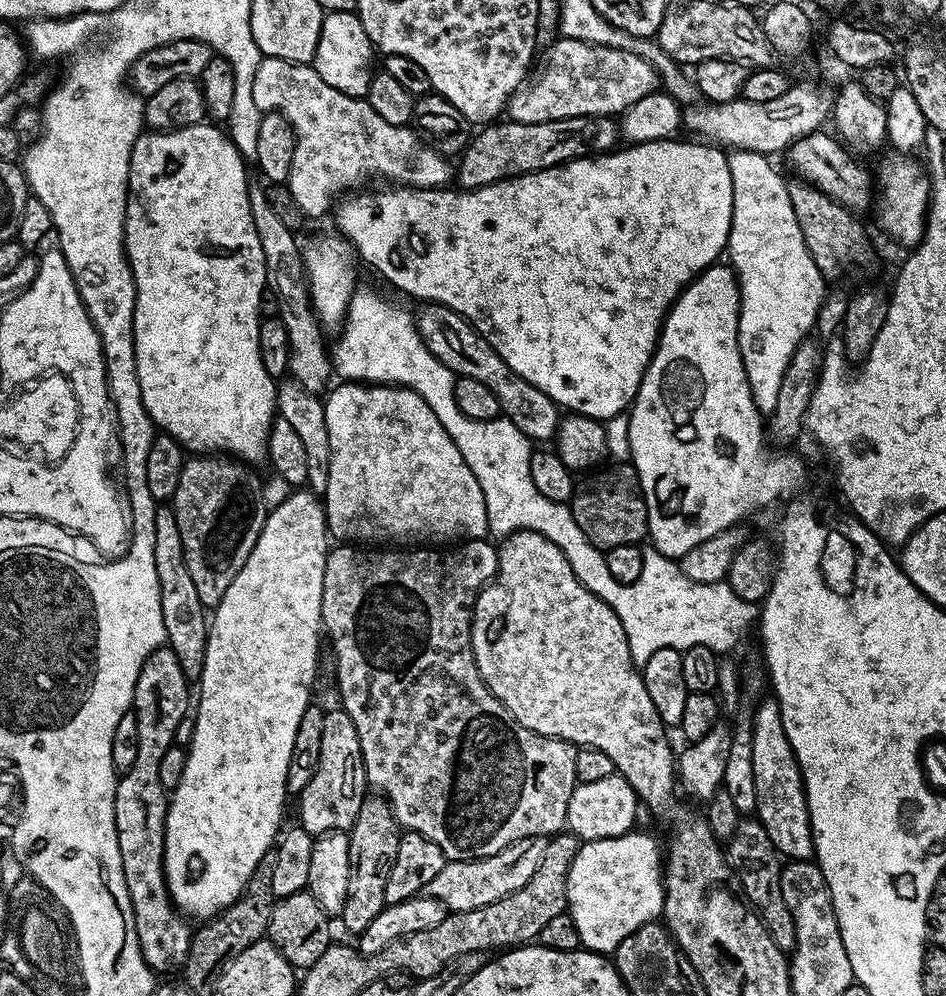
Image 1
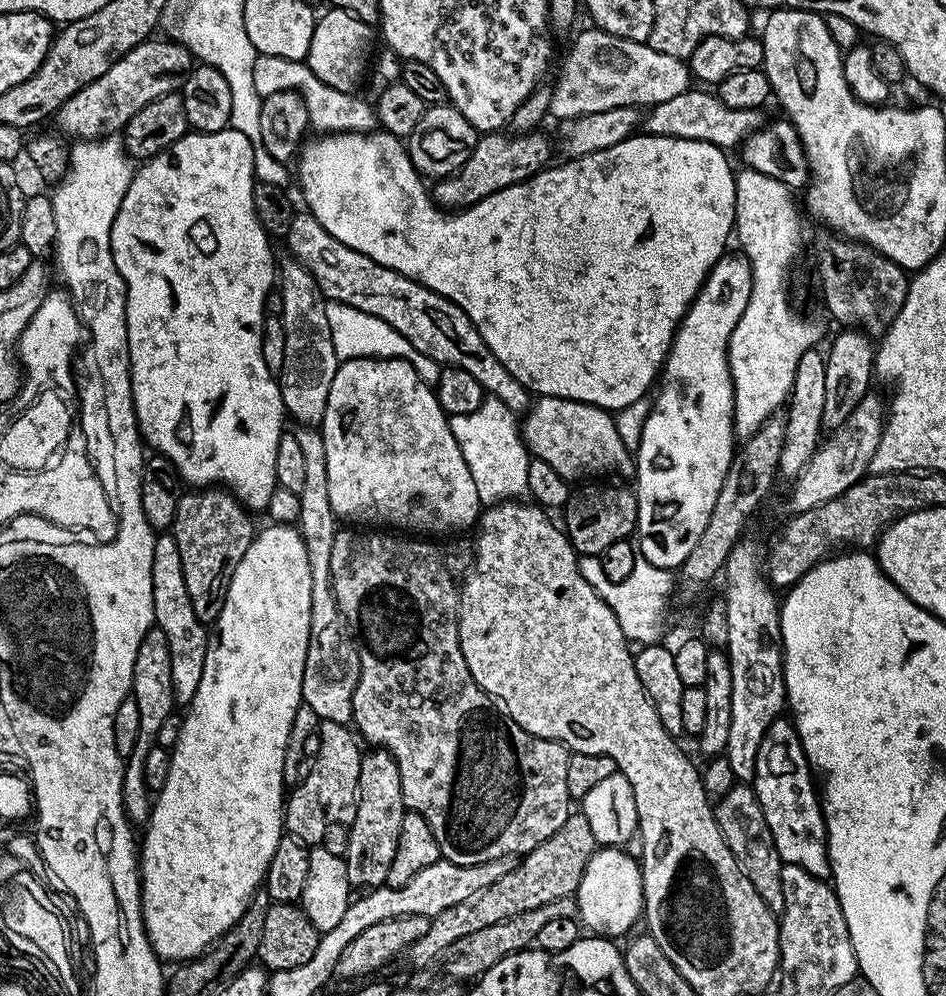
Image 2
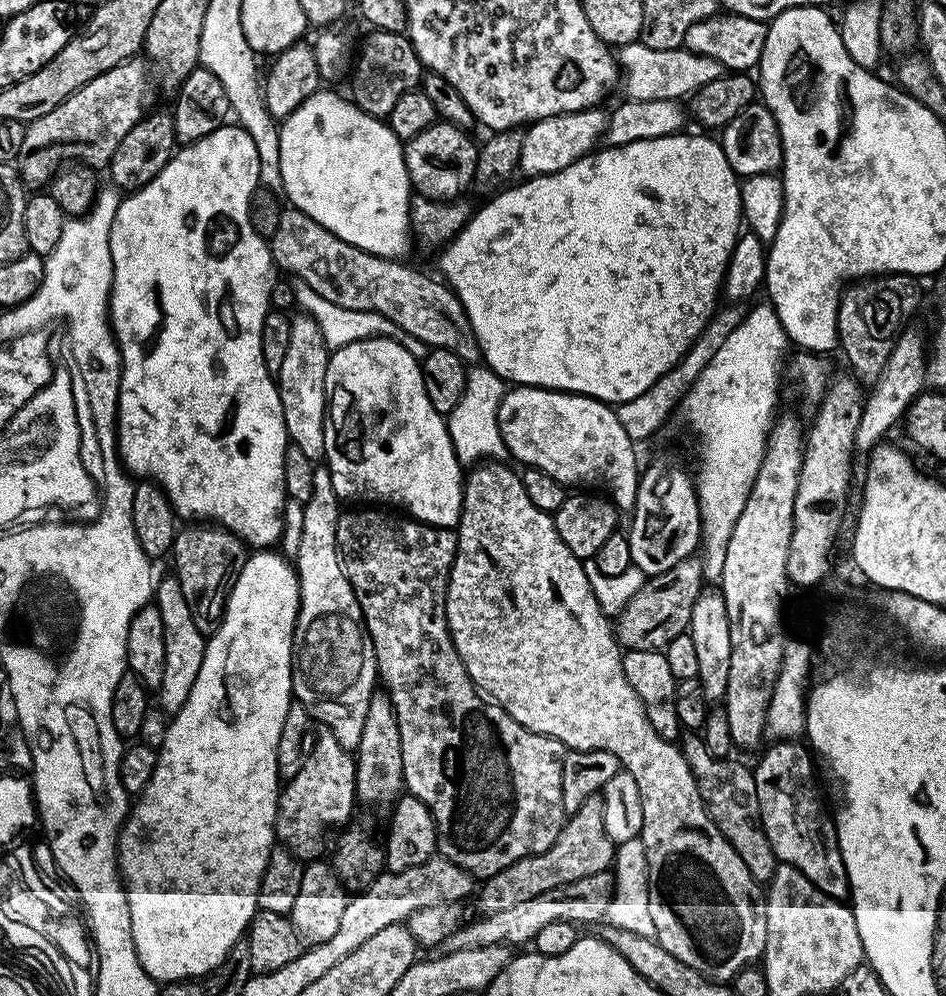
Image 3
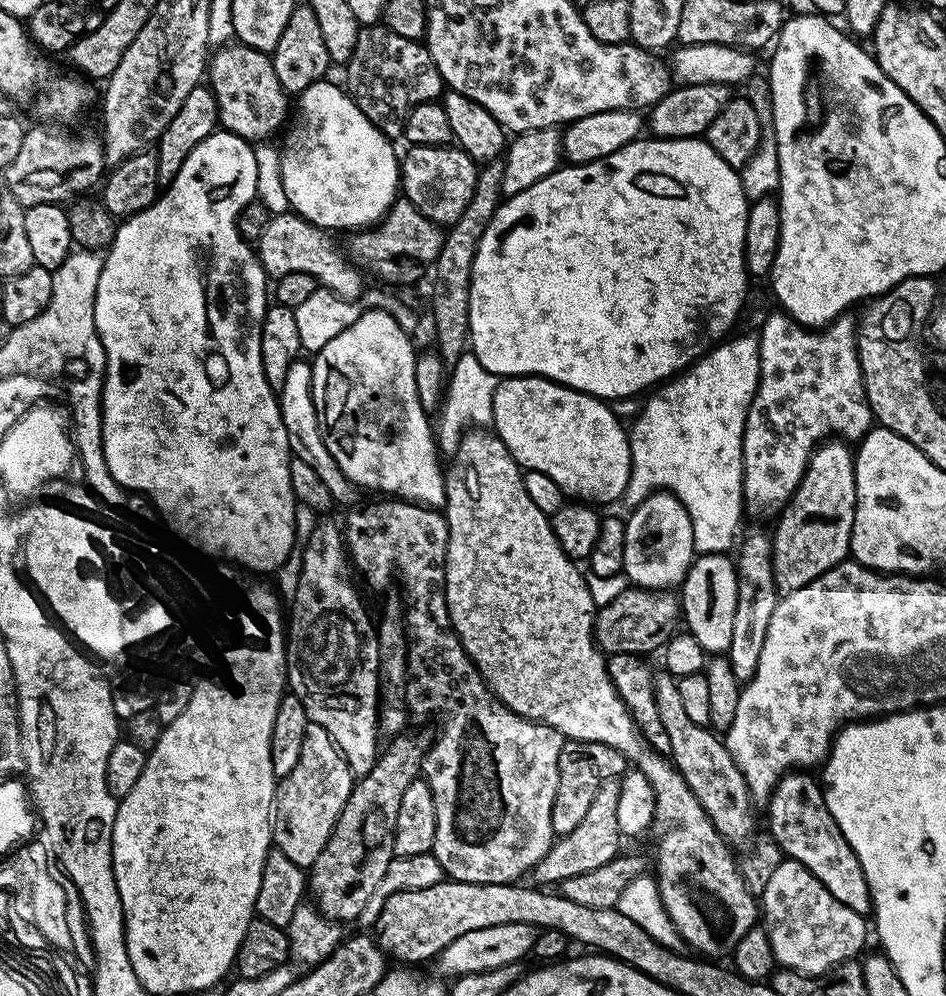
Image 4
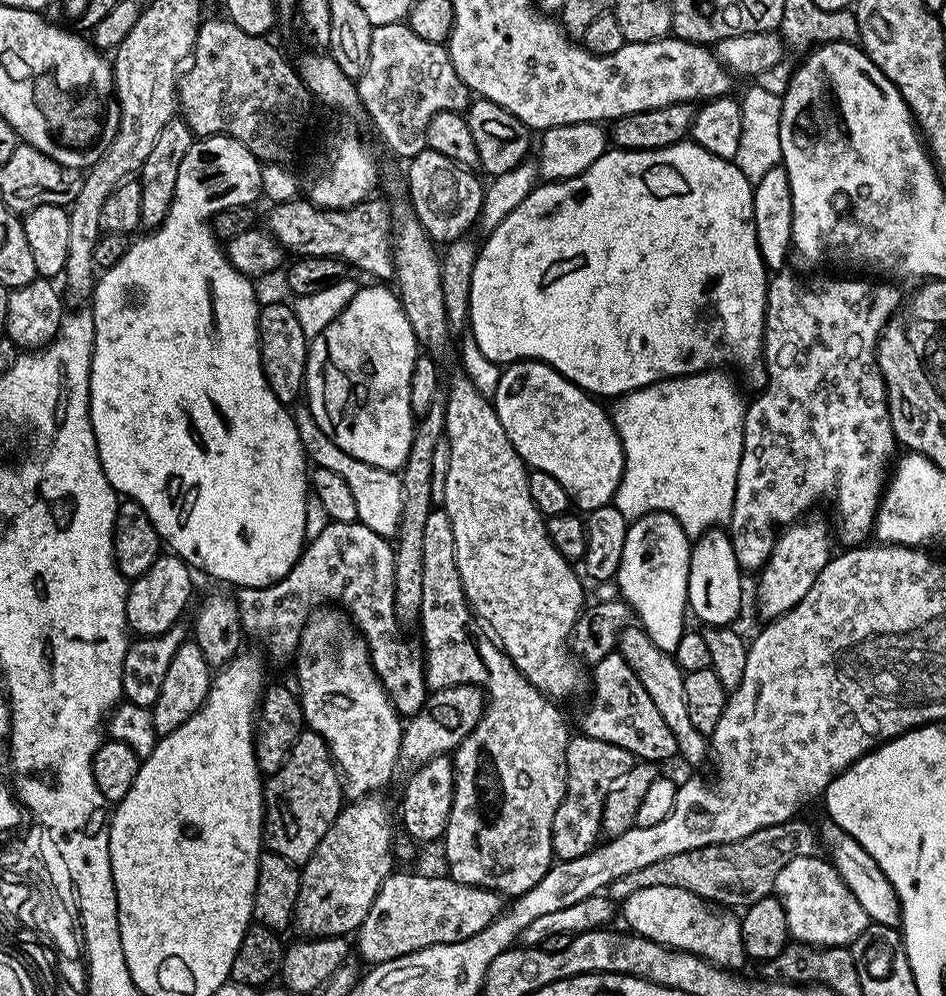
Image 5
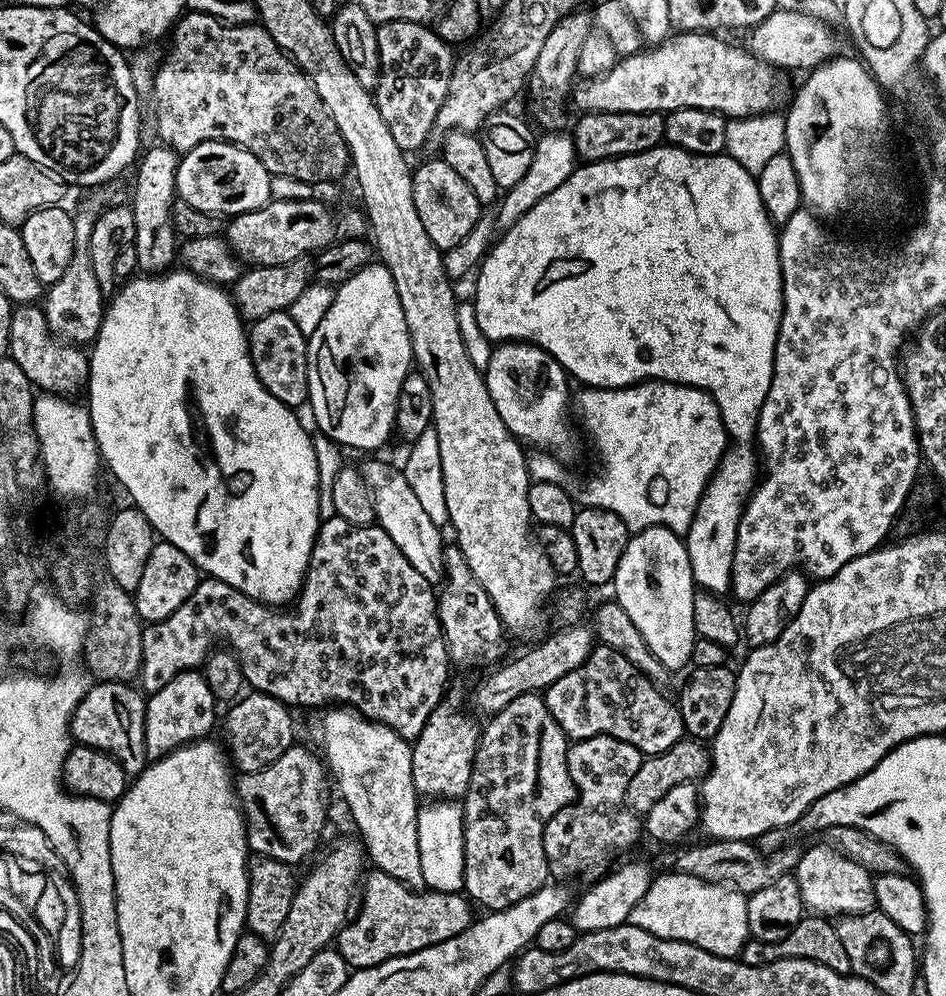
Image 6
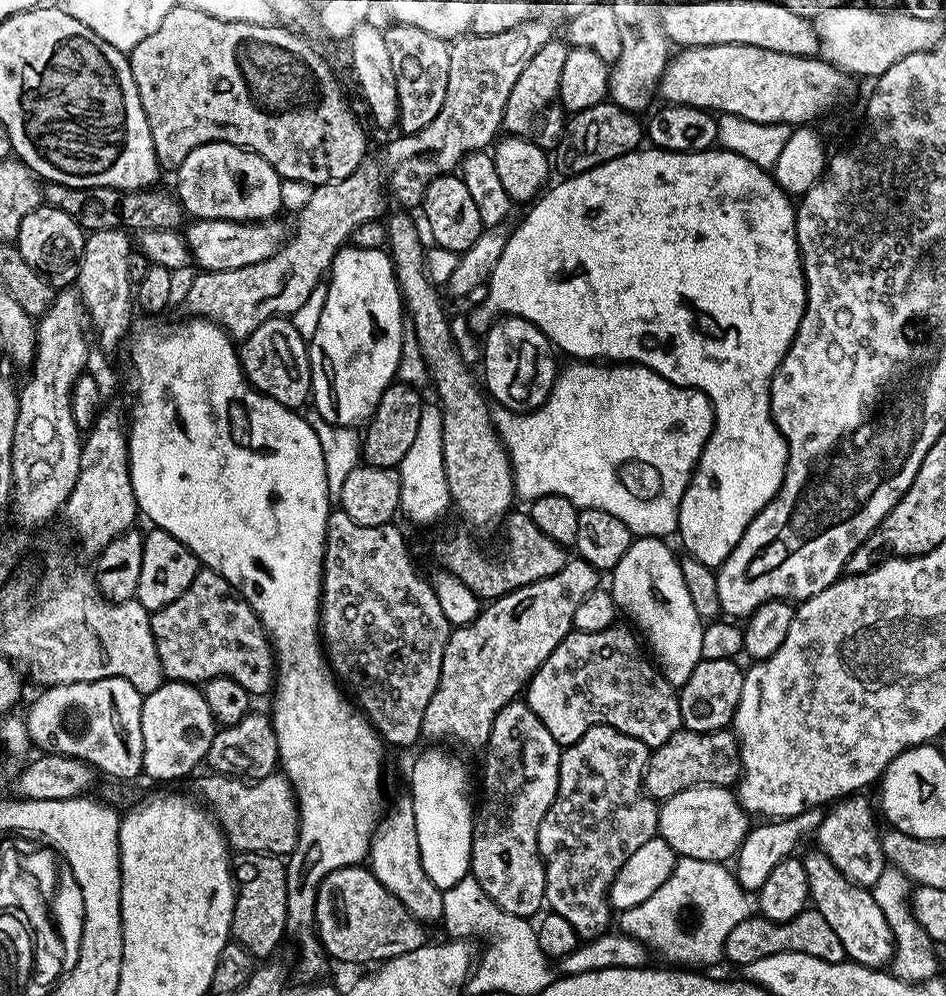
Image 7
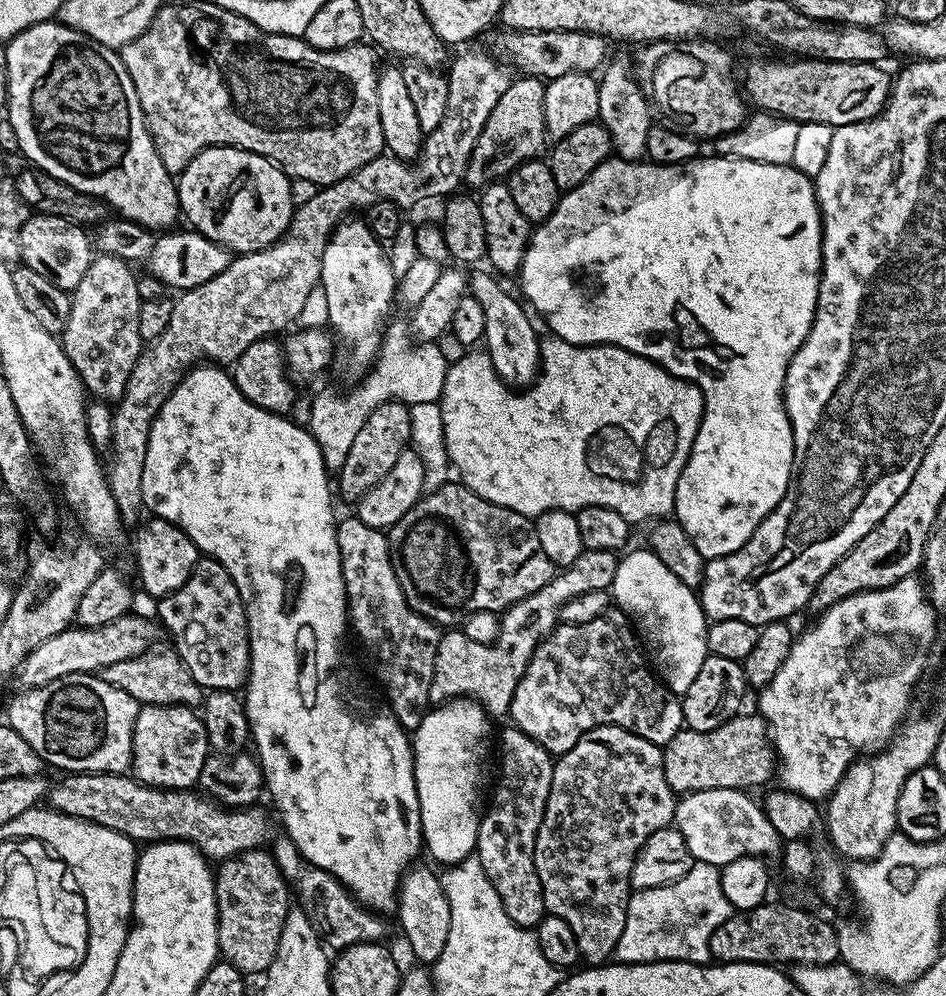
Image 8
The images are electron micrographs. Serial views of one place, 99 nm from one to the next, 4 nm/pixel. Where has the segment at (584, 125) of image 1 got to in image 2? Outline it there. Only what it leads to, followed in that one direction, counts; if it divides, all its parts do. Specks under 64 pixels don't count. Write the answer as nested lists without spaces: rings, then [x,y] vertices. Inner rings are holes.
[[[507,131],[485,132],[477,139],[474,150],[466,162],[453,176],[446,176],[435,181],[431,185],[430,195],[436,207],[445,210],[463,210],[482,202],[490,194],[494,194],[503,188],[509,188],[531,176],[536,176],[549,167],[554,152],[554,144],[543,136],[543,131],[521,132],[509,134]]]

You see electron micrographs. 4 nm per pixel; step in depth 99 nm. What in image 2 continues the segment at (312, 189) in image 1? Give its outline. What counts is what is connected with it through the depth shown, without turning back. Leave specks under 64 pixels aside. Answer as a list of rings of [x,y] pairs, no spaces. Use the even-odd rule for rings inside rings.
[[[257,55],[254,62],[254,90],[263,98],[279,92],[296,92],[306,102],[308,123],[317,133],[333,132],[371,132],[377,127],[378,121],[371,103],[352,92],[336,90],[316,78],[304,60],[291,60],[277,56]]]

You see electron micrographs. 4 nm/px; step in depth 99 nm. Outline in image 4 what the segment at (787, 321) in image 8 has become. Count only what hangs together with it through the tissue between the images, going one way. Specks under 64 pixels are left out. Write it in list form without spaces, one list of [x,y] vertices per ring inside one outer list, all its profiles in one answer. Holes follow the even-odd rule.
[[[641,138],[622,146],[622,150],[614,150],[614,154],[606,158],[598,158],[589,164],[557,168],[546,178],[534,182],[534,186],[522,190],[522,194],[501,199],[494,218],[490,218],[490,226],[486,226],[478,242],[470,282],[470,351],[478,358],[478,362],[482,362],[482,366],[486,366],[486,370],[498,378],[544,376],[548,380],[555,380],[557,384],[564,384],[567,388],[586,392],[589,396],[603,398],[608,402],[613,402],[619,396],[632,396],[643,388],[651,389],[683,373],[689,365],[705,355],[709,345],[723,341],[733,331],[731,328],[744,308],[750,283],[748,267],[744,261],[749,207],[750,201],[742,190],[739,171],[718,158],[718,154],[714,154],[704,138]],[[722,552],[697,555],[688,567],[678,597],[682,605],[683,623],[688,623],[685,624],[687,631],[698,638],[698,646],[702,646],[708,654],[727,653],[730,638],[734,638],[734,610],[738,606],[738,582],[733,557]]]

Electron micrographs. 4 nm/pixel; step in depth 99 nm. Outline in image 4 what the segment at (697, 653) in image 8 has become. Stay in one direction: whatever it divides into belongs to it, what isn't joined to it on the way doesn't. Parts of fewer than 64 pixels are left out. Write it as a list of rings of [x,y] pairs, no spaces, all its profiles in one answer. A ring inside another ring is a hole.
[[[653,492],[635,505],[631,512],[632,517],[627,517],[624,525],[626,550],[623,575],[637,588],[672,590],[683,585],[684,576],[694,559],[694,530],[690,526],[686,506],[682,506],[671,492]]]

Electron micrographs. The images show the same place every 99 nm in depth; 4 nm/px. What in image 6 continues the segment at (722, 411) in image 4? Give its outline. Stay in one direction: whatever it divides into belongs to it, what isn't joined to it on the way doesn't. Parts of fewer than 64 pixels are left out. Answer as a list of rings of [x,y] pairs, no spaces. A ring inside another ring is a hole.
[[[645,380],[627,388],[584,386],[579,390],[574,408],[580,411],[580,420],[600,455],[600,473],[589,482],[583,503],[589,508],[609,508],[626,522],[632,534],[647,528],[668,528],[675,536],[687,537],[698,502],[730,447],[715,398],[702,388],[662,380]]]

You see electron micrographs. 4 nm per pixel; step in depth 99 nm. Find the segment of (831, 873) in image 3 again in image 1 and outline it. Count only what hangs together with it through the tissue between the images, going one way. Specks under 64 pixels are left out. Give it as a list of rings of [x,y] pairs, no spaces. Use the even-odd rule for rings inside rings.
[[[774,698],[768,700],[761,699],[760,705],[756,708],[756,713],[750,716],[752,721],[752,749],[754,750],[754,786],[758,790],[758,802],[756,812],[760,825],[770,834],[770,842],[774,842],[777,852],[781,857],[789,861],[812,860],[816,847],[812,841],[812,827],[810,826],[810,814],[808,813],[808,803],[804,793],[804,779],[800,773],[798,762],[794,758],[794,750],[786,738],[786,730],[782,726],[782,714],[780,704]]]

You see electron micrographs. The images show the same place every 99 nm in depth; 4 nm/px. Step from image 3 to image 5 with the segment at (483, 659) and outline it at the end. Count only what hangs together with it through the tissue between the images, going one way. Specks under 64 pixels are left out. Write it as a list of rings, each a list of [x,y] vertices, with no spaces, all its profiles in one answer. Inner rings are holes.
[[[459,375],[446,384],[448,401],[444,434],[448,446],[448,469],[442,485],[442,510],[454,526],[456,561],[464,596],[476,619],[486,625],[504,653],[511,658],[513,666],[539,692],[560,702],[563,696],[572,696],[580,688],[581,665],[568,647],[574,622],[586,607],[581,577],[578,572],[576,577],[572,569],[575,567],[558,554],[548,536],[546,518],[538,506],[534,506],[534,498],[530,498],[529,469],[514,450],[510,438],[506,438],[506,430],[502,430],[502,422],[498,422],[495,403],[483,396],[467,375]]]

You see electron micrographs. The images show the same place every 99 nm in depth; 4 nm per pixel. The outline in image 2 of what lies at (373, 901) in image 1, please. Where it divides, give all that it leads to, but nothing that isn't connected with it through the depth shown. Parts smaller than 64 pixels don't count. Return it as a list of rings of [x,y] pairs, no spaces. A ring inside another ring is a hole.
[[[373,747],[360,758],[356,813],[347,825],[348,852],[344,856],[348,877],[353,889],[371,890],[387,885],[390,865],[398,854],[398,833],[405,814],[402,798],[402,778],[398,778],[398,762],[387,748]],[[372,751],[372,752],[368,752]]]

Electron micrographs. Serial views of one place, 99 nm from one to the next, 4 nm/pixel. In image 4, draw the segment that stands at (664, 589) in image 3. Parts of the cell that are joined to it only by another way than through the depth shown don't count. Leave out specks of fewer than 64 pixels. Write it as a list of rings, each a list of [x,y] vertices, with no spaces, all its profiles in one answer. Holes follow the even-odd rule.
[[[629,586],[610,602],[599,605],[594,621],[596,646],[608,656],[614,654],[659,653],[677,629],[680,620],[679,597],[671,591]]]

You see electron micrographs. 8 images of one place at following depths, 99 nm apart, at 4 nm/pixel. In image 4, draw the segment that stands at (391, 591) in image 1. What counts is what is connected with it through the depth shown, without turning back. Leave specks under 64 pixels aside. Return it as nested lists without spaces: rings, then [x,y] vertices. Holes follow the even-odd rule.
[[[384,498],[381,504],[368,504],[365,508],[356,508],[348,516],[348,521],[343,521],[342,535],[346,541],[347,551],[356,559],[358,567],[364,571],[368,584],[372,588],[384,588],[392,580],[395,572],[400,572],[400,580],[408,591],[406,595],[406,619],[408,621],[408,710],[416,712],[444,712],[444,729],[440,737],[429,747],[424,754],[422,765],[423,779],[428,781],[430,790],[434,794],[434,806],[438,814],[438,826],[434,830],[434,846],[432,855],[438,858],[445,877],[458,882],[471,884],[515,884],[521,878],[527,877],[532,868],[546,853],[552,849],[554,833],[552,830],[552,807],[554,794],[558,794],[558,754],[562,754],[562,746],[566,737],[558,730],[545,724],[537,724],[535,720],[527,720],[524,716],[508,709],[489,688],[487,681],[480,675],[475,662],[468,656],[468,651],[462,646],[460,637],[452,631],[452,619],[448,616],[446,594],[444,593],[444,567],[448,553],[448,517],[443,511],[427,507],[423,504],[409,502],[403,498]]]

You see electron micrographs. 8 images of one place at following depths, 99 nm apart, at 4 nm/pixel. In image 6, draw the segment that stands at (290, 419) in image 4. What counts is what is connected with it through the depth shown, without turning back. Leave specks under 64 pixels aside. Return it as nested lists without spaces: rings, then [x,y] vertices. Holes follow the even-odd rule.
[[[368,458],[365,464],[359,465],[360,475],[363,476],[368,492],[372,495],[372,505],[376,511],[375,523],[390,538],[394,538],[394,546],[406,554],[406,562],[422,574],[430,582],[444,580],[444,549],[446,541],[440,537],[440,528],[432,521],[428,513],[429,505],[418,498],[413,481],[405,476],[399,467],[387,464],[384,460]]]

